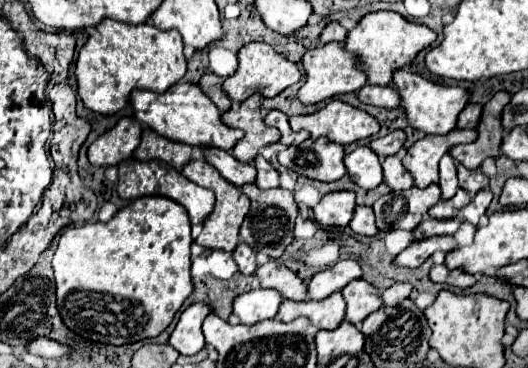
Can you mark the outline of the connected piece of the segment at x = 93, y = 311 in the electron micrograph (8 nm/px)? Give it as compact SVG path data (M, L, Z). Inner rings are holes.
M157 195L131 201L107 223L97 221L67 227L53 255L57 307L63 323L87 341L109 345L129 345L161 335L193 291L189 247L191 221L187 211L173 199Z

